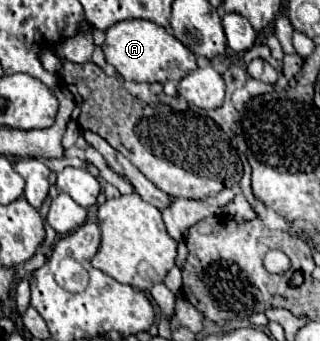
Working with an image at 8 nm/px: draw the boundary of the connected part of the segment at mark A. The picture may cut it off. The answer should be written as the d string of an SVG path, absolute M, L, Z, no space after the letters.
M143 19L119 21L117 25L109 27L107 39L101 49L105 53L107 63L111 63L123 79L135 81L135 83L179 81L187 73L197 69L195 55L181 41L177 41L163 27L159 27L151 21L143 21Z

